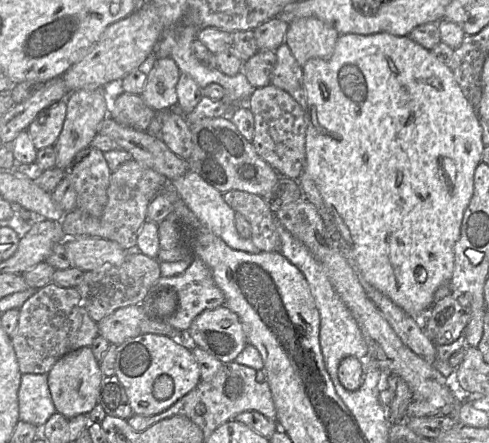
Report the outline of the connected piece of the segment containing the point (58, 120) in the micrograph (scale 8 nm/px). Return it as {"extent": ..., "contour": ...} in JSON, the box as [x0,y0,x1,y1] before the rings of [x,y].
{"extent":[27,99,66,150],"contour":[[[62,99],[39,112],[29,124],[27,131],[37,150],[52,146],[56,142],[63,127],[66,111],[66,99]]]}

